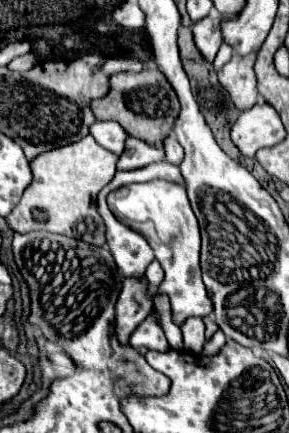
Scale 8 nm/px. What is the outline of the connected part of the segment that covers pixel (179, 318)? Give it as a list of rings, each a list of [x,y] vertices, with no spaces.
[[[160,178],[144,184],[128,184],[108,194],[108,206],[124,226],[146,238],[156,260],[162,264],[164,280],[158,292],[170,296],[174,322],[180,326],[188,316],[208,316],[212,312],[212,300],[200,276],[200,228],[190,208],[186,188]]]

